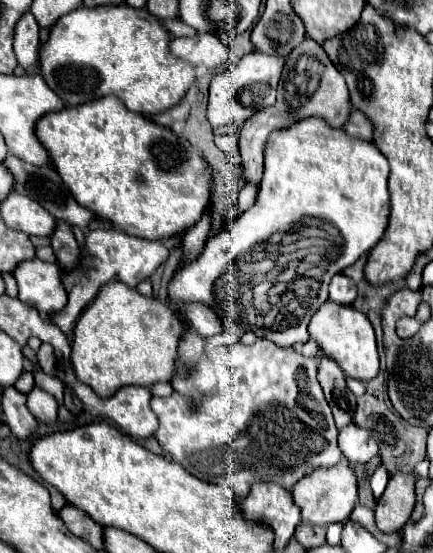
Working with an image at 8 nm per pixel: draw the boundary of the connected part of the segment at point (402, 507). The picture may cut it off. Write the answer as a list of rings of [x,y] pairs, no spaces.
[[[390,474],[388,486],[376,504],[376,524],[382,532],[398,532],[416,504],[416,476]]]

